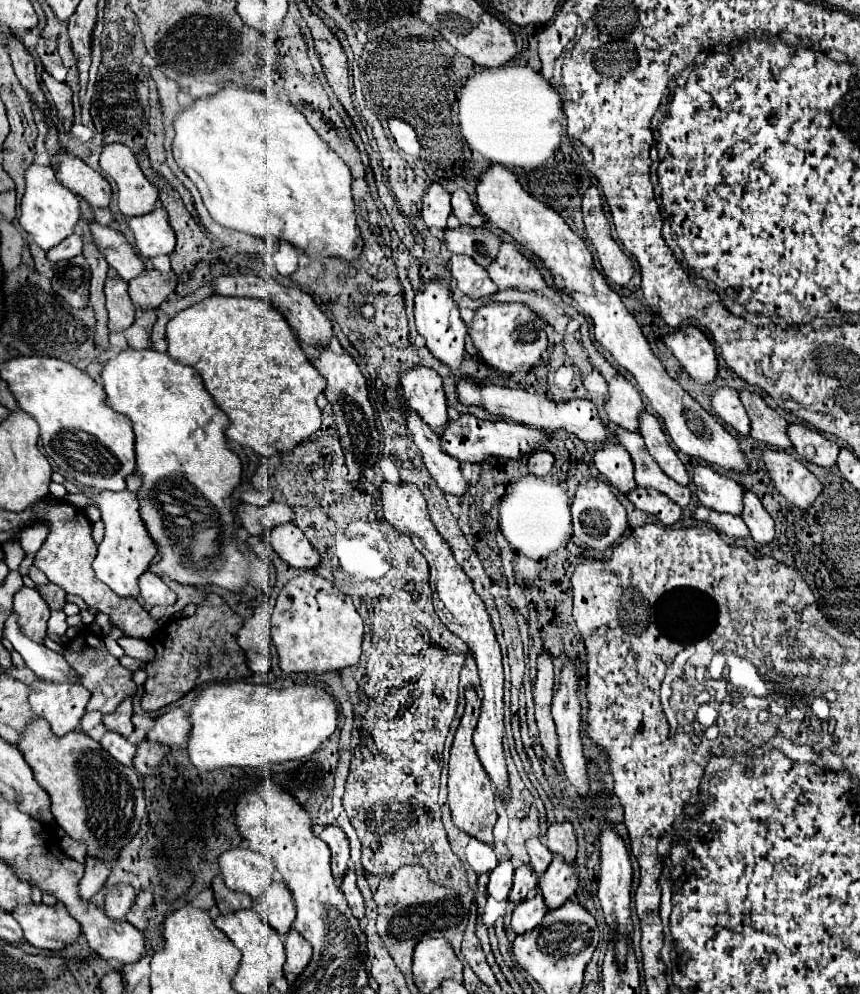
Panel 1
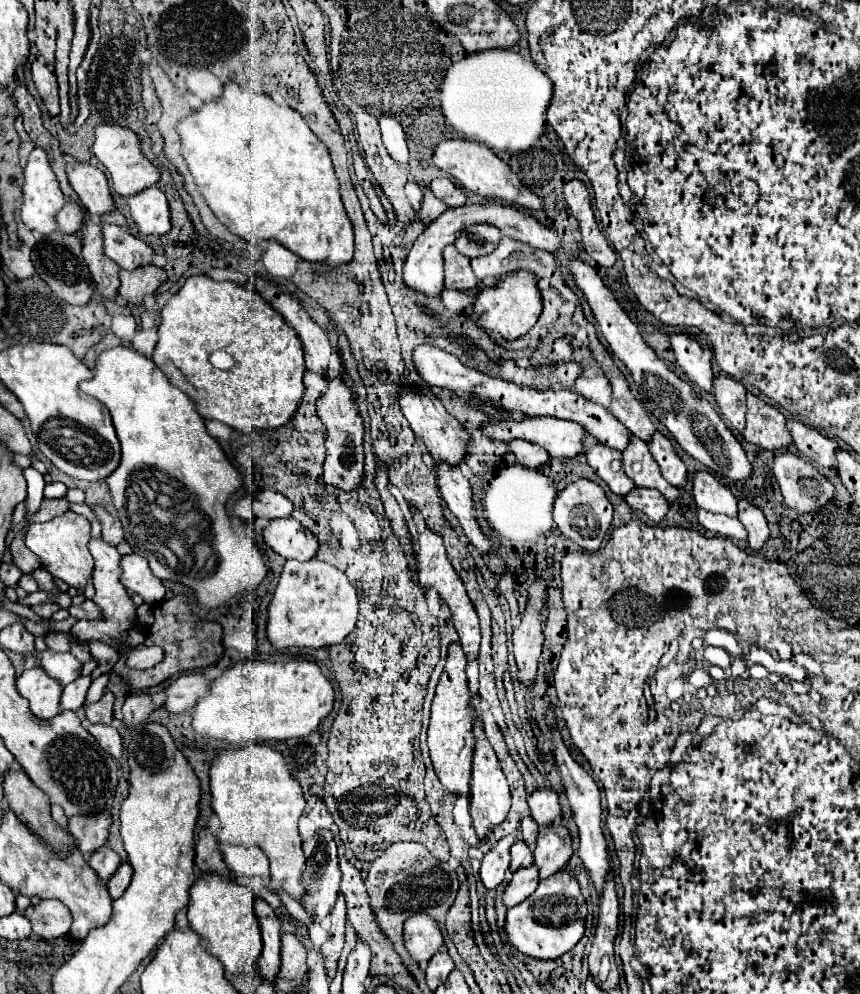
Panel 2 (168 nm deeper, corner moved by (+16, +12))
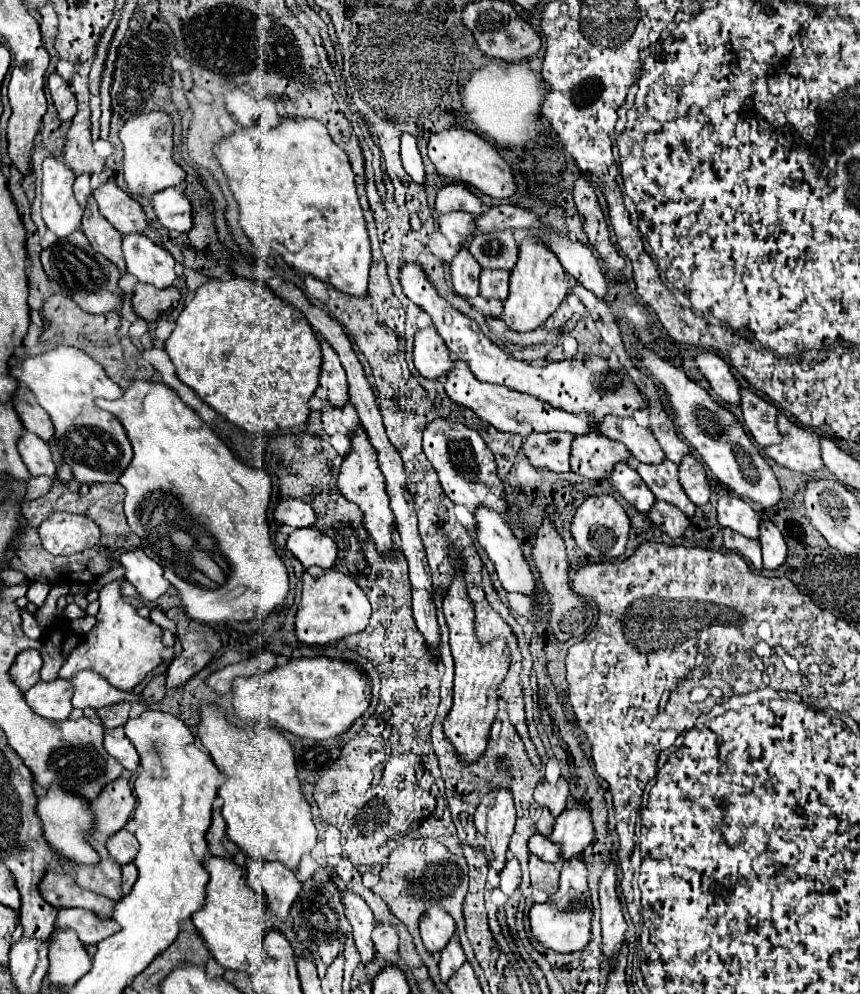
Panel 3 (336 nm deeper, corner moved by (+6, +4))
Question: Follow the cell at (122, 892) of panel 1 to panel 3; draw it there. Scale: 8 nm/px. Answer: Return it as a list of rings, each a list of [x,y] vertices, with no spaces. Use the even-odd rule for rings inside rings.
[[[122,827],[122,831],[110,835],[110,839],[106,841],[106,849],[120,865],[126,865],[136,859],[138,841],[126,827]]]

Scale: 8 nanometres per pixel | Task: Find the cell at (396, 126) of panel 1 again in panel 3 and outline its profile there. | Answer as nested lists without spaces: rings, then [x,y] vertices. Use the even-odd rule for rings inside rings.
[[[408,133],[402,135],[402,165],[406,169],[406,173],[412,177],[412,181],[416,183],[424,183],[426,173],[424,173],[424,165],[422,165],[422,157],[420,151],[416,147],[416,139]]]

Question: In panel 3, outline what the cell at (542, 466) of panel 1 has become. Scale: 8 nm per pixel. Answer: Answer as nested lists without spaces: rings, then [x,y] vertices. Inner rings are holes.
[[[558,431],[530,433],[522,449],[534,467],[566,473],[570,471],[572,441],[574,441],[572,433],[558,433]]]

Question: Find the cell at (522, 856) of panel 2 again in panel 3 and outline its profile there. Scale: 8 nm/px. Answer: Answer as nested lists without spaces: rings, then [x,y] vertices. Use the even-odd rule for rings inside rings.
[[[540,833],[532,835],[530,843],[530,853],[538,855],[542,861],[550,861],[550,863],[558,863],[562,857],[560,857],[560,845],[554,843],[550,837],[544,837]]]

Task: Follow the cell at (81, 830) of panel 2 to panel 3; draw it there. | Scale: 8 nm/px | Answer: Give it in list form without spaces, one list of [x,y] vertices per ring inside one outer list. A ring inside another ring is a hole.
[[[118,777],[116,781],[110,781],[92,801],[92,809],[96,815],[94,833],[104,833],[110,837],[120,831],[126,825],[130,811],[134,809],[134,797],[128,779]]]

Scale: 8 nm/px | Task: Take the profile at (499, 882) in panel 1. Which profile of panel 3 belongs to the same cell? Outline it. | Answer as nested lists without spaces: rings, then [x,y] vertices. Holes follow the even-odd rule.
[[[510,859],[510,861],[506,863],[506,867],[502,869],[502,875],[500,875],[500,889],[510,897],[510,895],[518,889],[520,879],[522,879],[522,869],[520,869],[518,859]]]

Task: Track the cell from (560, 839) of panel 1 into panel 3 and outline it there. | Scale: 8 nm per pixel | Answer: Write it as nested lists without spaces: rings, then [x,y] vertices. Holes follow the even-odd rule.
[[[558,779],[556,785],[550,785],[548,781],[540,781],[534,789],[534,799],[542,805],[542,807],[548,807],[554,817],[558,813],[562,813],[562,809],[566,809],[566,797],[570,795],[570,789],[568,789],[568,783],[566,779]]]

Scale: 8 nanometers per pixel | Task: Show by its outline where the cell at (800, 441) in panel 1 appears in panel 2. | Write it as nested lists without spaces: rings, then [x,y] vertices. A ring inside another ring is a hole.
[[[788,421],[786,423],[790,435],[792,435],[792,443],[794,447],[798,449],[798,453],[804,457],[804,459],[810,459],[822,467],[828,467],[828,469],[834,469],[836,467],[836,457],[834,457],[834,451],[838,449],[836,441],[834,439],[828,439],[824,435],[820,435],[818,431],[802,425],[802,423],[796,423],[796,421]]]

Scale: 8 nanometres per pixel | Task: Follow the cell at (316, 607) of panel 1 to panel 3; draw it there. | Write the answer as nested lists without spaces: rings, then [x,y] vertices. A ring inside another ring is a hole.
[[[310,567],[304,573],[302,603],[296,613],[296,637],[304,645],[330,645],[352,633],[360,633],[370,621],[370,603],[356,581],[336,569]]]

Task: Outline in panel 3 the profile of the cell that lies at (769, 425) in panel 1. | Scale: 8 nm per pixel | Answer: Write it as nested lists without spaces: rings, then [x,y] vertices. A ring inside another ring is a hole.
[[[782,413],[778,415],[778,429],[782,433],[782,443],[770,445],[764,453],[778,465],[792,469],[804,475],[818,475],[826,471],[826,465],[820,457],[820,435],[794,425]]]

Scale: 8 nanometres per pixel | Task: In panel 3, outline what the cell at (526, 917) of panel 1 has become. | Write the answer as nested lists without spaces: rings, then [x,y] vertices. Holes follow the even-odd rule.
[[[530,855],[530,881],[534,901],[546,901],[558,889],[558,871],[556,865],[540,861],[536,855]]]

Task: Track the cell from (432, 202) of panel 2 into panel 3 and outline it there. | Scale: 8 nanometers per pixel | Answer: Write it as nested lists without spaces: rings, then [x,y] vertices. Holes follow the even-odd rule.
[[[448,213],[448,215],[440,215],[440,231],[444,233],[444,237],[450,241],[450,245],[454,249],[460,249],[468,243],[468,239],[474,235],[476,225],[474,225],[474,217],[468,213]]]

